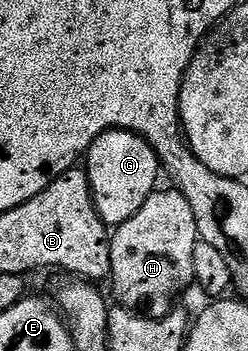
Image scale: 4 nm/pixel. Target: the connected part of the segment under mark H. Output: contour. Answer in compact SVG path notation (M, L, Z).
M158 189L154 191L147 201L143 201L143 209L135 213L127 221L123 221L112 232L109 240L111 249L111 263L109 279L113 283L113 291L117 294L116 302L129 311L144 313L155 319L162 319L170 311L174 310L173 298L180 291L185 291L193 283L192 254L195 253L197 238L197 226L195 225L195 213L191 213L191 205L187 205L187 197L176 189Z

